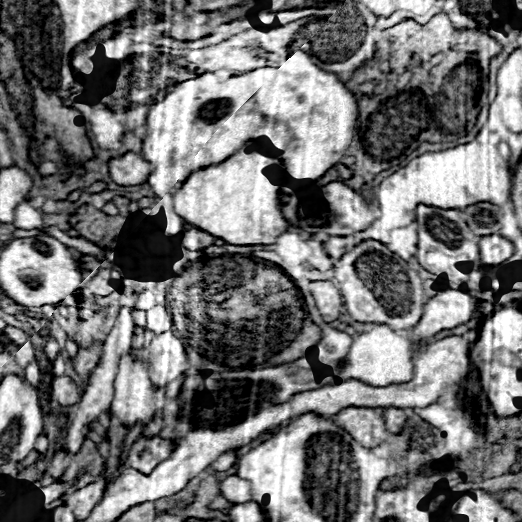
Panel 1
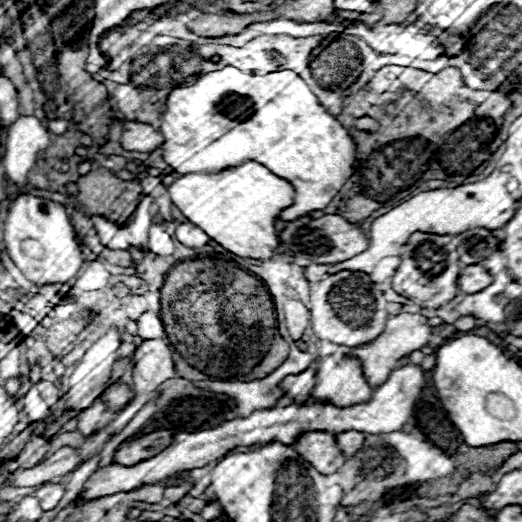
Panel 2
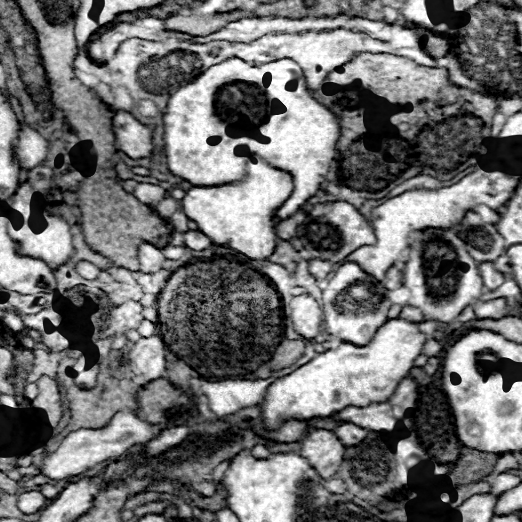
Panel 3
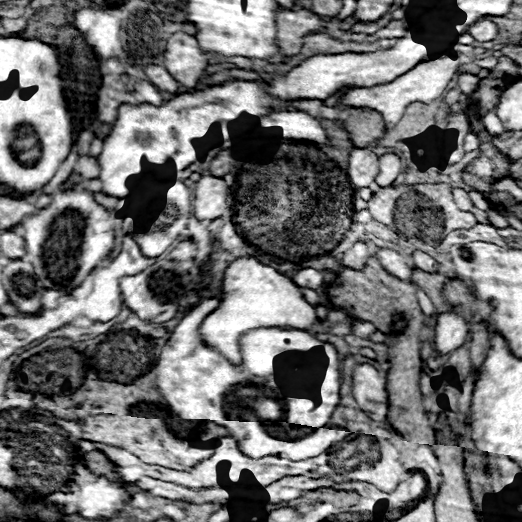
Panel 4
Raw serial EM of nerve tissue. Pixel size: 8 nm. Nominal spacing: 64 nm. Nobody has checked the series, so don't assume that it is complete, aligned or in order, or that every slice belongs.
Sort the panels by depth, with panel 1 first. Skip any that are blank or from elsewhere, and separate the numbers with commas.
1, 2, 3, 4

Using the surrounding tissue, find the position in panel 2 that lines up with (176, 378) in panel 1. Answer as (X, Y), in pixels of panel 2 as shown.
(163, 381)

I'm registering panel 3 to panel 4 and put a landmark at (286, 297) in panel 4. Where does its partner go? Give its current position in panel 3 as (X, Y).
(215, 221)

